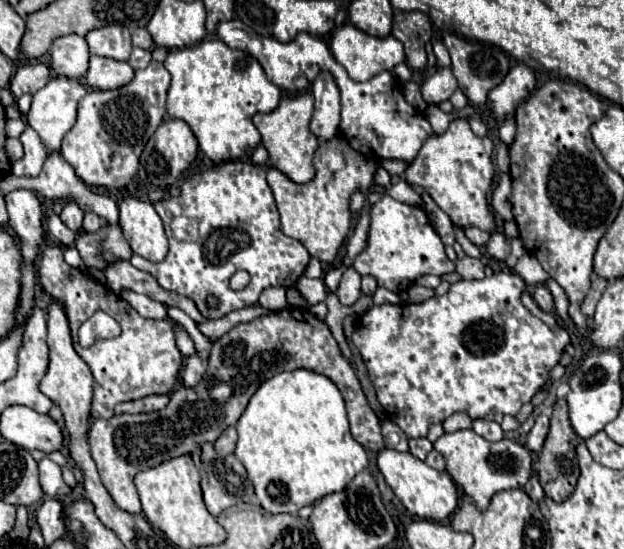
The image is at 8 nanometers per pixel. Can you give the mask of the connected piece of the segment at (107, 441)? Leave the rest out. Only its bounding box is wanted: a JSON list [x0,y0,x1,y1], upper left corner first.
[91,308,385,514]

